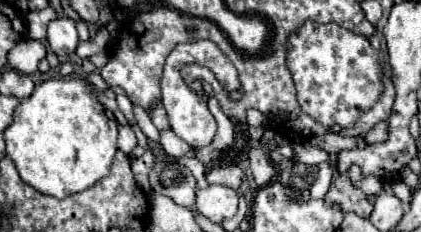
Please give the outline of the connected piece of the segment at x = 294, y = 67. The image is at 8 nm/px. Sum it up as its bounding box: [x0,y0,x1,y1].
[286,20,386,134]

